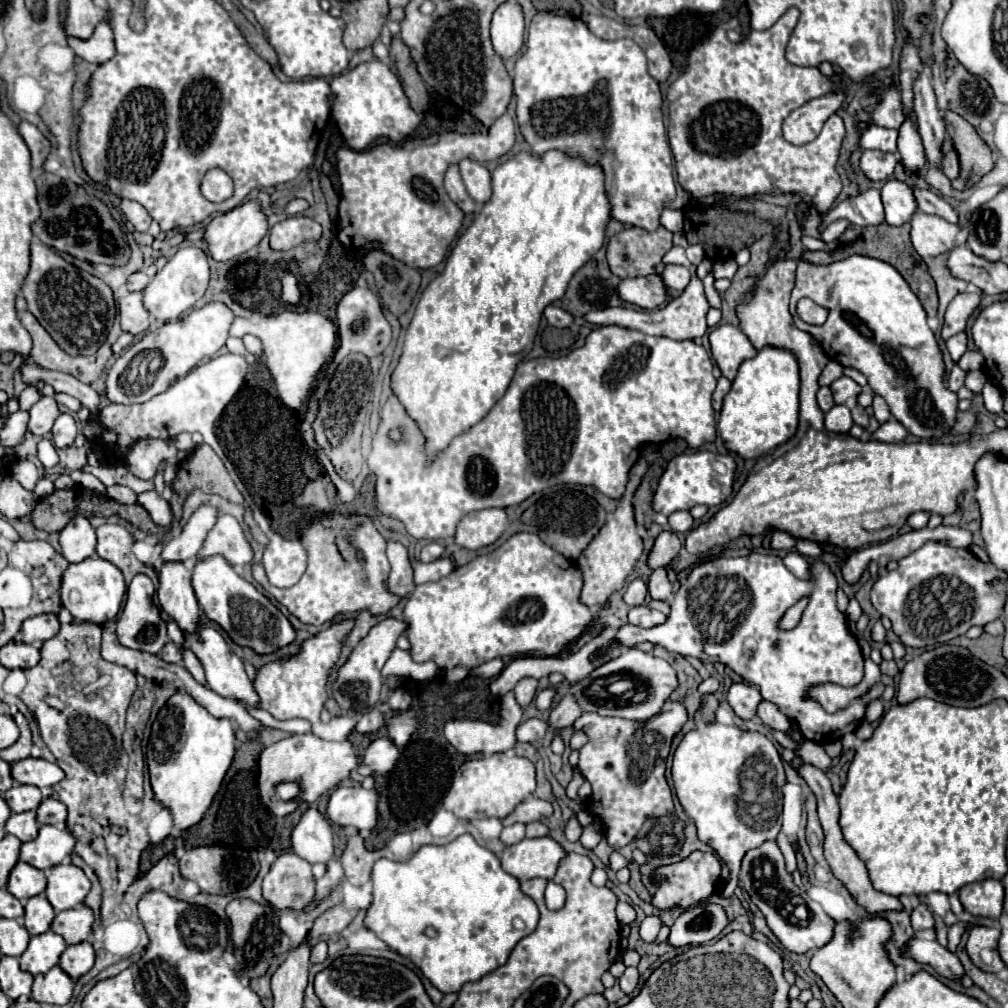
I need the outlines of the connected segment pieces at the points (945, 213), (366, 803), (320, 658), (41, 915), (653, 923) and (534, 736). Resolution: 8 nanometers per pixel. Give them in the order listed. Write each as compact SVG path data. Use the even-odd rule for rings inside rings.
M914 186L912 192L914 192L914 198L916 198L918 210L928 212L928 214L938 214L938 216L942 216L944 220L948 220L948 222L952 222L952 224L958 222L958 214L954 212L954 208L952 208L942 196L934 194L932 190L918 188L918 186Z
M340 786L330 796L328 818L340 826L372 830L378 818L378 794L362 786Z
M340 620L330 624L326 630L318 632L316 636L312 636L310 640L300 642L300 650L296 656L288 656L280 662L268 662L264 666L260 666L256 670L256 678L254 678L254 690L258 694L258 704L260 708L268 710L276 720L292 720L292 718L304 718L308 720L312 726L312 732L318 734L324 740L346 740L348 734L354 730L356 726L356 718L354 716L332 716L330 722L321 721L320 714L322 706L328 698L328 684L330 684L330 676L332 670L340 658L344 640L348 638L348 634L354 628L354 620Z
M44 894L34 896L26 902L26 914L24 914L24 926L26 930L36 936L36 934L44 934L46 930L50 930L50 924L54 920L54 908L48 902L48 898Z
M658 914L646 916L644 922L642 922L642 926L640 926L640 936L642 936L642 940L644 940L644 942L654 942L656 936L658 936L660 926L662 926L662 920L660 920Z
M532 718L532 720L526 720L518 726L516 738L518 738L518 742L540 742L544 738L546 730L548 730L546 722Z

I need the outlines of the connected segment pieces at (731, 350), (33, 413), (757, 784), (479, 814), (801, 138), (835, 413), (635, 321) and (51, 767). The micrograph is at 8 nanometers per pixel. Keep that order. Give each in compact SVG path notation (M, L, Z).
M724 324L718 326L710 332L710 352L712 358L716 360L716 366L720 364L720 372L728 378L734 380L738 366L756 356L756 348L752 348L748 336L744 336L744 332L736 326Z
M42 396L32 408L30 408L30 422L28 428L36 436L44 436L52 430L54 420L60 416L58 402L50 396Z
M710 722L684 734L682 742L674 752L672 780L684 812L692 818L692 822L698 828L698 838L704 844L708 844L718 854L718 858L728 866L730 874L719 895L731 898L738 886L738 874L744 854L768 840L776 840L782 822L782 818L778 822L772 822L768 830L750 828L736 814L738 798L742 794L742 788L756 790L774 784L778 784L782 794L782 786L786 782L782 772L782 758L766 736L748 730L742 732L736 726Z
M492 754L478 760L468 760L456 772L452 786L444 798L444 808L454 812L460 820L482 820L482 818L504 818L520 800L536 790L534 764L528 758L514 754Z
M828 94L814 98L804 106L796 108L784 120L784 138L792 144L812 142L820 133L824 123L833 115L844 101L844 94Z
M832 406L830 412L824 416L824 426L830 432L848 432L852 428L852 416L848 406Z
M690 266L690 284L684 288L684 292L670 300L664 308L652 310L652 312L642 312L642 310L630 310L630 308L604 308L604 310L592 310L588 314L584 314L586 322L590 322L592 326L622 326L622 328L630 328L630 330L638 330L650 336L668 336L672 340L694 340L706 334L706 312L710 310L708 300L704 296L704 288L702 288L702 280L696 276L696 266Z
M28 758L12 764L12 778L20 784L34 784L38 788L50 788L64 778L64 772L58 764L52 764L42 758Z

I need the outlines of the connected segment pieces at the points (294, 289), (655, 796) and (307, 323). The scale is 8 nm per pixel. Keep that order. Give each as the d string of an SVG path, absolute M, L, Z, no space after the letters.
M280 270L278 272L280 282L282 282L282 300L286 300L288 304L298 304L300 302L300 290L298 290L298 282L290 272Z
M666 700L662 712L646 722L628 722L624 718L604 718L598 714L582 714L574 722L574 728L588 736L588 744L580 748L578 760L580 774L592 786L586 808L602 822L604 838L610 848L618 850L630 844L646 818L674 814L674 800L664 772L670 742L686 718L686 708L680 702Z
M284 310L272 316L254 314L250 318L236 318L230 328L230 334L254 334L262 340L266 364L274 378L276 390L282 402L292 410L304 408L308 394L316 384L318 372L332 358L336 348L336 326L328 318L312 310Z

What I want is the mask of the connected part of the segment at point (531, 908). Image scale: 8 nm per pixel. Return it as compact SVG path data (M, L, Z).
M462 834L442 846L420 846L406 862L380 858L372 868L372 884L374 900L366 910L366 928L400 956L410 958L442 994L458 992L466 982L480 980L480 976L502 966L512 948L538 926L534 900L520 892L520 882L504 872L500 860L480 846L472 834Z

